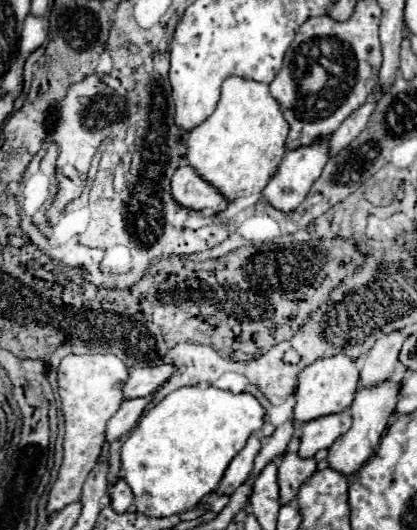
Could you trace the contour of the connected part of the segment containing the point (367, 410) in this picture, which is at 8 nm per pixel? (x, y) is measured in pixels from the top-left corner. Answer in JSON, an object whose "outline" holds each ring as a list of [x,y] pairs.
{"outline":[[[382,383],[378,387],[372,387],[372,389],[360,389],[348,409],[350,417],[352,417],[352,427],[340,435],[332,447],[328,449],[328,467],[342,473],[344,477],[350,477],[354,475],[368,459],[370,455],[374,453],[376,445],[380,443],[380,437],[388,425],[388,419],[390,415],[394,413],[394,407],[396,407],[396,401],[398,401],[398,389],[400,389],[400,383]]]}

